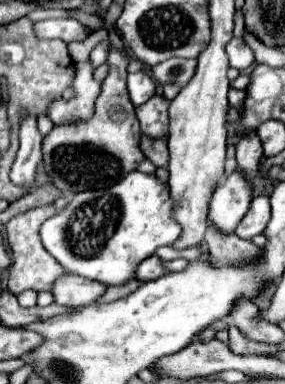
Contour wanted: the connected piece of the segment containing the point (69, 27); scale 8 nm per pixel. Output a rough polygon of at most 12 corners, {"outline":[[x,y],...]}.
{"outline":[[74,17],[36,21],[40,39],[66,43],[88,37]]}

